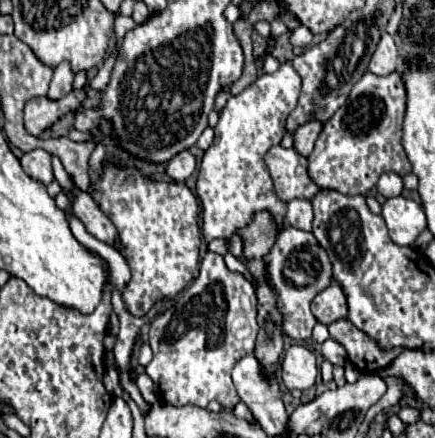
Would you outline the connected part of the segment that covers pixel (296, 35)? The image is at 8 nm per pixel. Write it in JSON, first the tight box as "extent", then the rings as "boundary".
{"extent":[291,27,313,47],"boundary":[[[297,27],[295,31],[292,31],[291,44],[293,46],[303,47],[310,43],[313,39],[313,33],[307,29],[307,27]]]}

